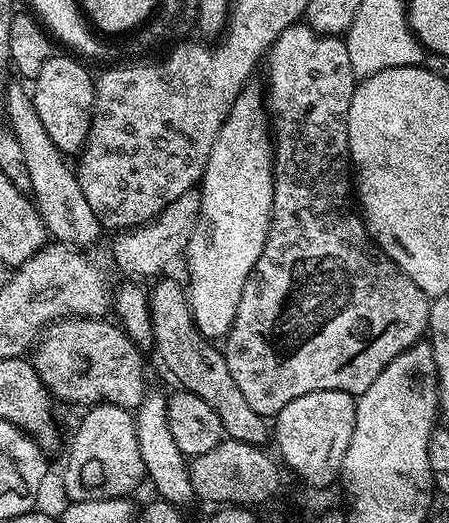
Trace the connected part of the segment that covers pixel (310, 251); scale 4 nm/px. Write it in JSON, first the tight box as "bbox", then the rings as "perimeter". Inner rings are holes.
{"bbox":[224,23,432,419],"perimeter":[[[299,23],[288,27],[276,38],[268,56],[265,58],[264,65],[270,68],[266,73],[266,81],[270,84],[270,93],[268,89],[268,116],[272,122],[272,140],[274,143],[274,206],[272,207],[270,230],[266,236],[264,251],[260,251],[260,259],[256,259],[256,263],[244,283],[244,291],[240,295],[240,307],[236,307],[236,319],[232,323],[229,333],[227,333],[224,338],[224,352],[226,354],[226,362],[228,363],[228,371],[232,371],[232,380],[240,387],[240,392],[244,395],[244,400],[252,406],[252,411],[256,411],[261,417],[273,419],[278,416],[278,412],[280,412],[281,409],[288,407],[288,403],[292,403],[292,399],[300,399],[300,395],[308,395],[312,391],[328,391],[329,389],[335,389],[336,391],[344,391],[351,395],[360,395],[364,391],[368,391],[368,387],[372,387],[372,383],[376,383],[376,375],[380,375],[380,371],[384,371],[384,367],[388,367],[388,363],[392,363],[392,359],[396,359],[396,355],[400,355],[408,347],[418,344],[419,341],[427,336],[432,301],[431,298],[424,295],[424,291],[420,291],[420,287],[416,287],[416,283],[412,283],[412,279],[408,279],[408,275],[404,275],[404,271],[400,271],[400,267],[388,254],[382,252],[382,250],[370,240],[370,235],[366,231],[366,223],[356,212],[356,205],[352,200],[352,166],[350,163],[348,135],[346,134],[346,116],[348,115],[348,107],[352,103],[356,78],[352,71],[352,62],[348,59],[348,47],[346,46],[345,40],[338,35],[318,33],[315,29],[311,29],[309,25]]]}

